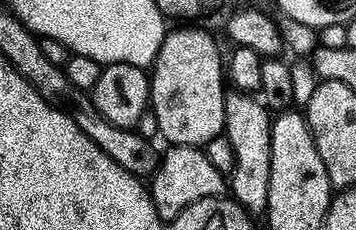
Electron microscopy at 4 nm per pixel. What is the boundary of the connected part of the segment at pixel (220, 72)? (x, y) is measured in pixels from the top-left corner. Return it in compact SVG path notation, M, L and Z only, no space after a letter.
M181 24L178 30L170 29L151 67L149 79L149 105L157 121L157 134L169 141L170 147L191 146L204 148L213 138L222 137L225 129L225 96L227 75L223 69L223 56L217 51L217 42L197 24Z

